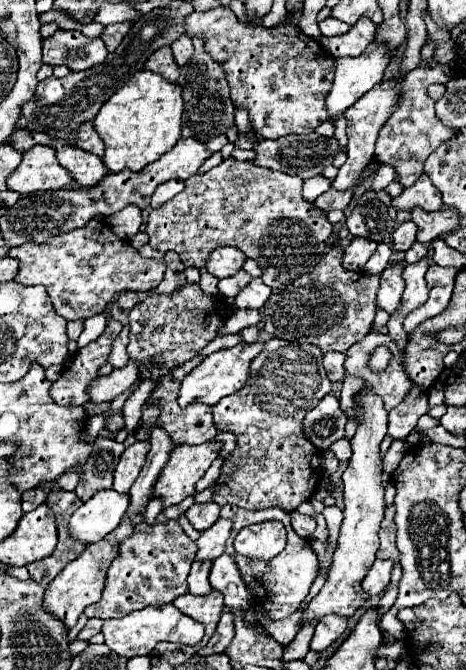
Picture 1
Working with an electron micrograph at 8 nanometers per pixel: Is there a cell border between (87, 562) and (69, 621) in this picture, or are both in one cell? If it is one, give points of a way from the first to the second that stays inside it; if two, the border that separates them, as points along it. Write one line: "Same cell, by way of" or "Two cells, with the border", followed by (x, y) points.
Same cell, by way of (80, 592)

